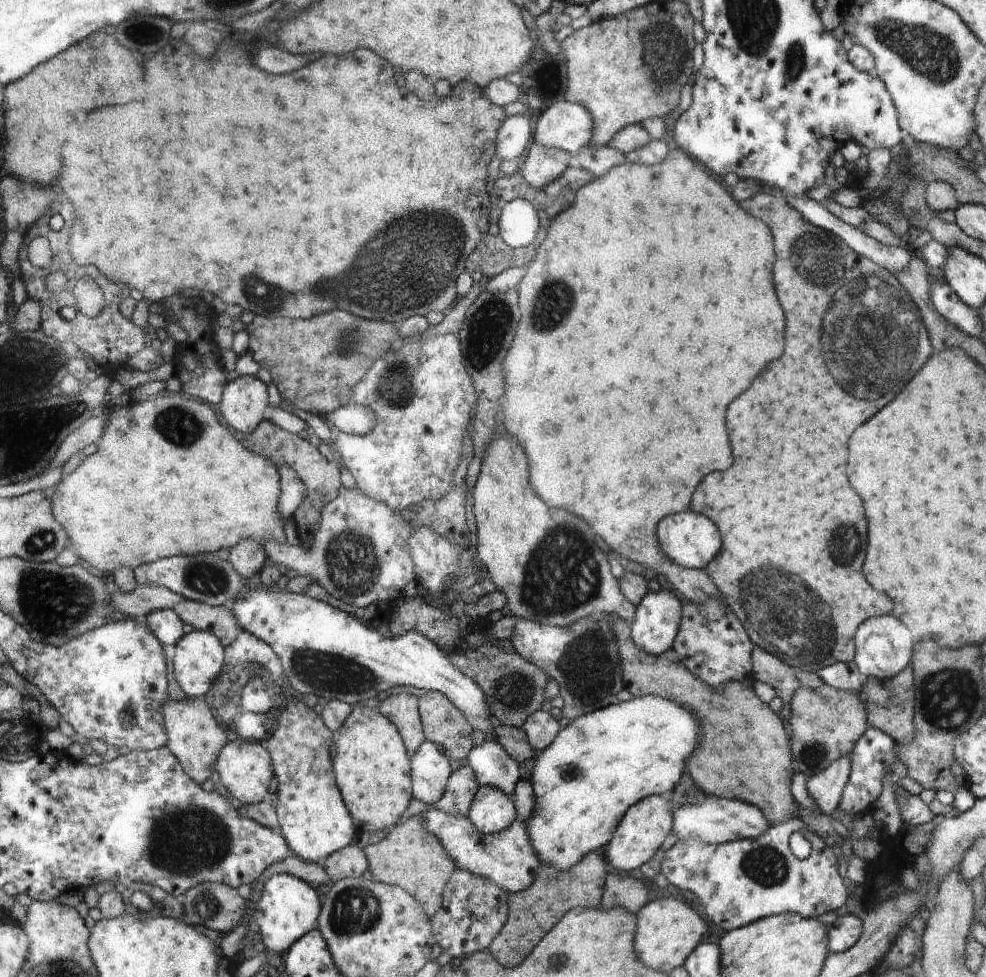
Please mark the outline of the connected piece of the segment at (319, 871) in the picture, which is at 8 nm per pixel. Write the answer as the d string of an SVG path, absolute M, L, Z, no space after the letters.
M293 855L281 862L272 864L265 872L262 872L258 879L258 885L263 884L268 877L281 873L297 877L314 889L319 888L319 886L330 886L331 884L331 879L328 877L325 868Z

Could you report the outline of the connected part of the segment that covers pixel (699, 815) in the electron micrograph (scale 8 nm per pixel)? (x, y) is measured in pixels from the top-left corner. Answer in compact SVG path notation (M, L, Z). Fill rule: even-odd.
M706 796L700 803L676 806L673 834L679 841L704 841L720 845L739 839L756 839L770 828L768 818L760 809L744 801Z

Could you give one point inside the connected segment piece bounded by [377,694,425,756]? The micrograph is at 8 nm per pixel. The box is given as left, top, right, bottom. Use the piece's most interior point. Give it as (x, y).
(401, 709)

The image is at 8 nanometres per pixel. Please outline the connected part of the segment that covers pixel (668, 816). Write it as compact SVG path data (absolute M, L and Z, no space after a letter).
M653 795L643 799L641 803L634 804L630 808L630 816L622 820L622 828L618 828L618 836L614 836L614 844L606 848L606 856L613 870L618 872L632 872L649 862L658 848L662 846L664 838L670 833L672 828L672 810L668 808L666 797Z

